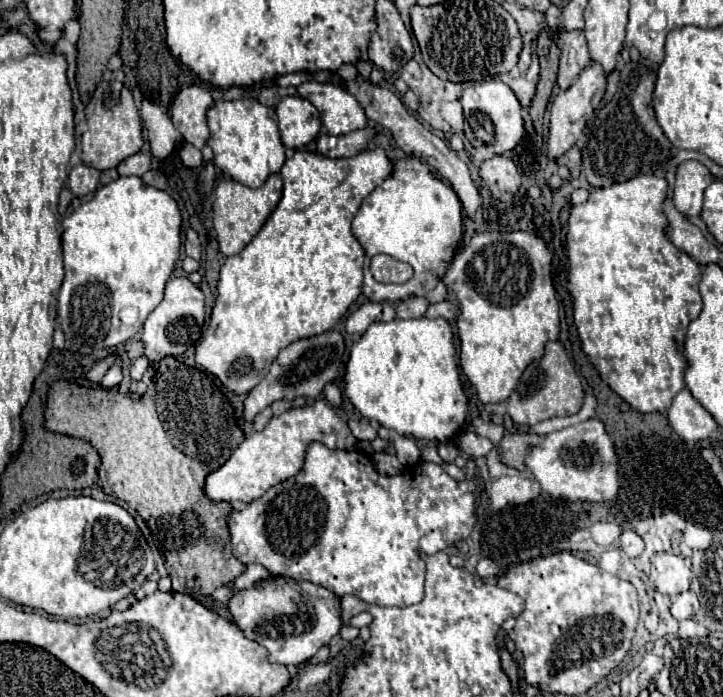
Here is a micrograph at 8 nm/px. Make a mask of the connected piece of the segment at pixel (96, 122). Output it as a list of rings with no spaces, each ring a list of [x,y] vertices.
[[[121,82],[107,84],[99,94],[93,96],[87,108],[87,132],[81,138],[83,146],[83,162],[97,170],[117,168],[121,160],[135,154],[143,146],[141,134],[141,118],[137,114],[131,92]]]

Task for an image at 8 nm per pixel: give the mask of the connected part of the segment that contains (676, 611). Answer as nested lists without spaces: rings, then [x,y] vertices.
[[[683,592],[677,596],[677,600],[671,604],[671,614],[677,618],[677,620],[685,620],[685,618],[691,618],[699,608],[699,600],[693,592]]]

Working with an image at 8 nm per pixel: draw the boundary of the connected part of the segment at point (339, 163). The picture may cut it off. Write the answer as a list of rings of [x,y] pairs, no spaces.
[[[383,148],[365,150],[351,158],[327,158],[319,152],[297,150],[281,168],[283,196],[267,218],[259,234],[235,256],[225,258],[217,284],[217,304],[211,312],[211,324],[205,340],[197,346],[195,360],[213,372],[225,388],[247,394],[261,378],[263,370],[291,342],[323,334],[347,312],[361,294],[365,250],[353,236],[351,220],[361,202],[393,172],[393,162]]]

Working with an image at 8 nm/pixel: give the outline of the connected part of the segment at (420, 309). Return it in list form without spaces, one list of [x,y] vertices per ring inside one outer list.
[[[407,298],[397,306],[397,318],[421,318],[429,308],[427,298]]]

